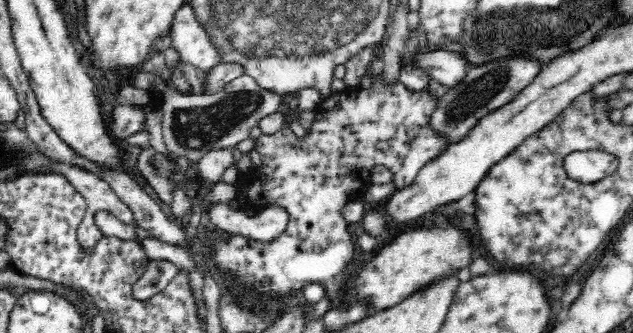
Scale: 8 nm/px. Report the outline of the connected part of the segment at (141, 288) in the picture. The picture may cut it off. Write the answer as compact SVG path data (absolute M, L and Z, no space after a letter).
M151 260L141 278L133 284L133 295L139 300L152 298L162 292L178 272L179 269L170 260Z

